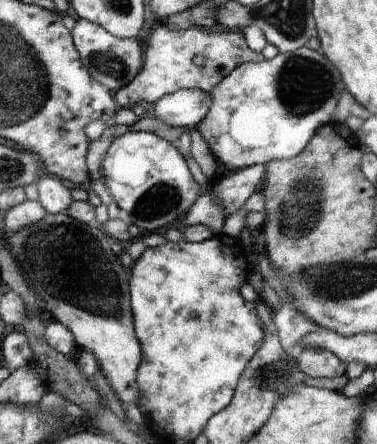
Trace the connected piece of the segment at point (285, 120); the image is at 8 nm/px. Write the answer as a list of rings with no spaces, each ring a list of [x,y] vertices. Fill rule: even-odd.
[[[302,46],[294,53],[277,54],[271,60],[240,64],[234,72],[212,91],[211,106],[198,131],[204,137],[214,159],[220,160],[230,171],[241,170],[272,160],[291,160],[299,155],[316,135],[320,127],[330,123],[337,110],[342,90],[346,89],[339,69],[320,50]]]

